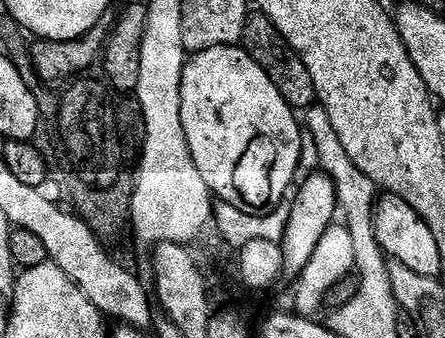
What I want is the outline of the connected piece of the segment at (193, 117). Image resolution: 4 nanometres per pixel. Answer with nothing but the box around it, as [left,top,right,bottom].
[181,45,303,214]

